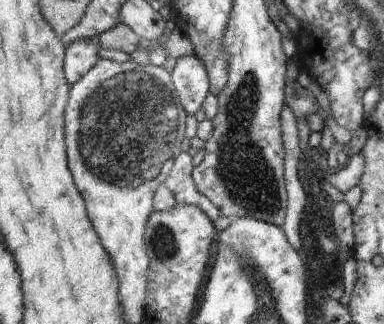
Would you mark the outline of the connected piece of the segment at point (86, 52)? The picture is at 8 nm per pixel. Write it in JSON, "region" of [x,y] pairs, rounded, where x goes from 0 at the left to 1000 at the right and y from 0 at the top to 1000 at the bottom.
{"region":[[[208,117],[169,151],[164,210],[182,265],[219,238],[255,194],[258,145],[245,120]]]}

